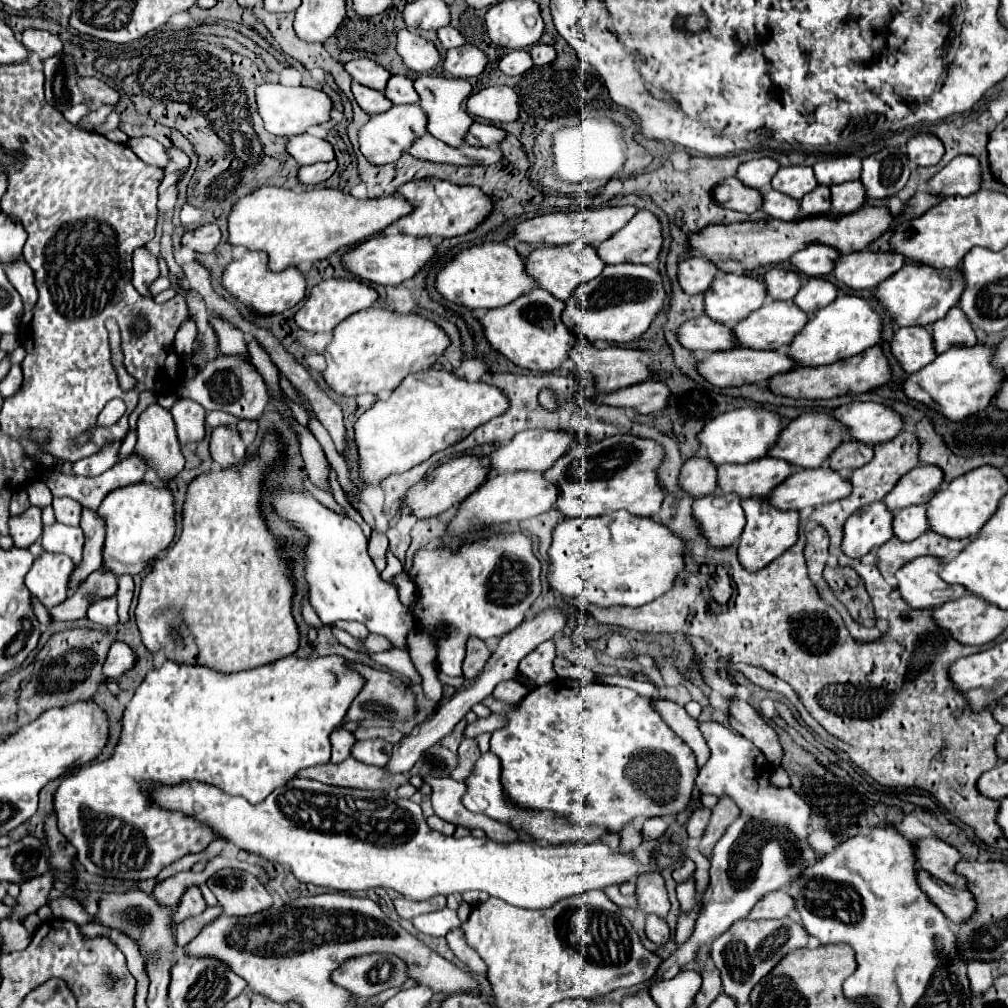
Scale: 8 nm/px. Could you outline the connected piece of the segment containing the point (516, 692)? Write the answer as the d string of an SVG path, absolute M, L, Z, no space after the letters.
M515 679L505 681L505 685L497 685L497 689L493 691L493 697L499 697L501 701L521 701L525 695L529 693L529 689L521 683L517 683Z

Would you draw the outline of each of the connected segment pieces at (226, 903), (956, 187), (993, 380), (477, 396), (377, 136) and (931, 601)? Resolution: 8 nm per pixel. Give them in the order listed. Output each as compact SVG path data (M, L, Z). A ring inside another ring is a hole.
M225 867L207 879L209 889L215 893L229 917L247 917L271 909L273 897L265 885L251 873Z
M961 155L955 157L949 165L945 165L937 175L929 181L929 191L933 195L973 195L981 189L981 163L977 157Z
M979 343L973 347L951 347L949 351L937 355L937 359L921 371L911 373L903 383L903 391L907 397L919 403L931 403L951 421L961 421L969 415L975 415L991 403L1005 381L1005 377L1001 377L1001 371L993 369L993 349L995 345Z
M427 369L409 375L387 401L377 401L355 423L355 441L361 455L361 479L379 485L391 473L403 473L433 453L465 439L477 425L509 409L509 399L501 389L485 381L465 381L453 371Z
M393 105L389 111L373 115L367 125L359 131L359 145L361 153L367 157L367 161L375 165L393 163L401 157L403 151L407 151L415 139L423 137L427 133L427 121L425 111L419 105Z
M917 557L901 567L897 571L897 589L901 591L903 601L915 609L929 609L961 599L967 589L963 585L949 585L941 581L941 567L943 561L937 561L937 557Z

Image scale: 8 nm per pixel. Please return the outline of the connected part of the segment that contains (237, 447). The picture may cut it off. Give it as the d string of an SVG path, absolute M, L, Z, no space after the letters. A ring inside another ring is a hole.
M219 425L211 433L211 457L221 467L233 467L243 461L247 447L241 439L241 431L231 425Z

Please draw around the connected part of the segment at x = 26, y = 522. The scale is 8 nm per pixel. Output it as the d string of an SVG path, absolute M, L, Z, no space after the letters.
M29 507L23 515L9 519L9 529L15 547L29 549L29 545L41 537L41 529L43 529L41 511L43 511L41 507Z

